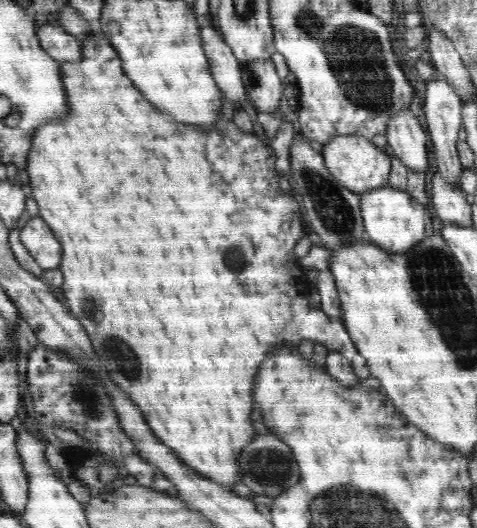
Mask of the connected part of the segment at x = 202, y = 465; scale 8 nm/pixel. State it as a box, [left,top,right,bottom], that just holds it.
[26,33,371,489]

